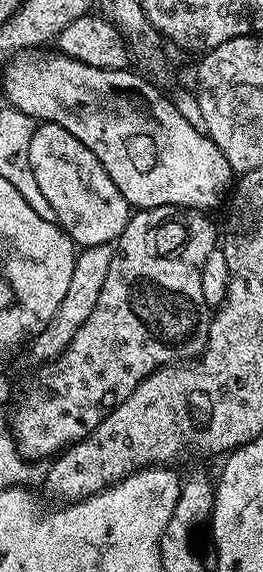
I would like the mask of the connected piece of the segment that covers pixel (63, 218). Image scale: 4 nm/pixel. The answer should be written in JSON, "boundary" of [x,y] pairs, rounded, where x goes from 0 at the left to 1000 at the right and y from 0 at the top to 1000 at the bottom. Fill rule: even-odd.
{"boundary":[[[160,213],[129,226],[110,278],[148,330],[179,357],[209,364],[217,393],[297,432],[441,425],[490,390],[498,362],[468,336],[437,329],[437,315],[407,308],[407,294],[376,287],[346,259],[300,252],[255,224],[224,224],[224,217],[205,213]]]}

